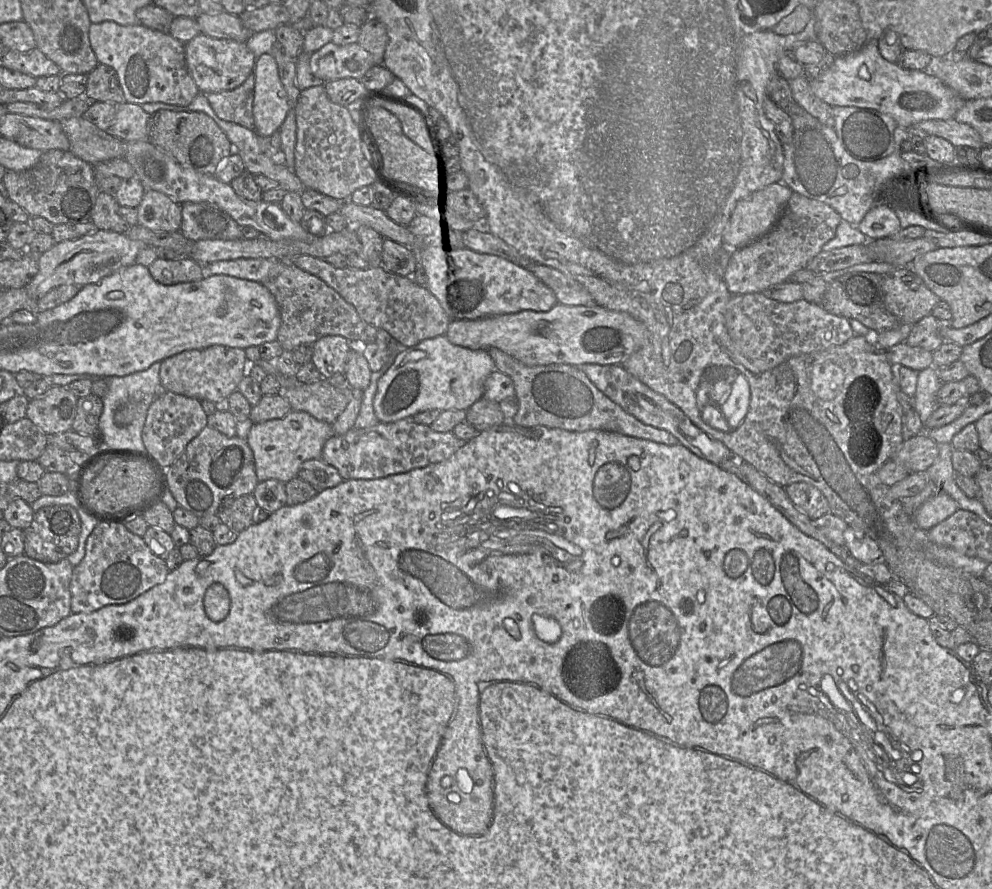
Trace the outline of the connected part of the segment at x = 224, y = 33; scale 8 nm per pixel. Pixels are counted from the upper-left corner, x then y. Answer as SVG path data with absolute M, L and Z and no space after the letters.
M223 11L218 14L201 13L196 17L200 33L218 39L232 39L246 43L253 32L247 29L239 16Z

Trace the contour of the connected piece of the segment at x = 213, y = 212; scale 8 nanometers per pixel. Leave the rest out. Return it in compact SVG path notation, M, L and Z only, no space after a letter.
M184 203L181 205L179 232L188 240L238 240L241 227L233 218L214 204Z

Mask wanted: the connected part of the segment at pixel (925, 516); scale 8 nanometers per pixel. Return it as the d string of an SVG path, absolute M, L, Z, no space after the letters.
M939 492L922 503L913 514L919 529L928 531L959 509L957 502L945 492Z

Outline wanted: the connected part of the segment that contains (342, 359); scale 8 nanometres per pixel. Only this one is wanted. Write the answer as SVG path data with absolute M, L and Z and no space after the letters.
M325 336L313 345L311 362L323 378L344 374L352 343L342 336Z

